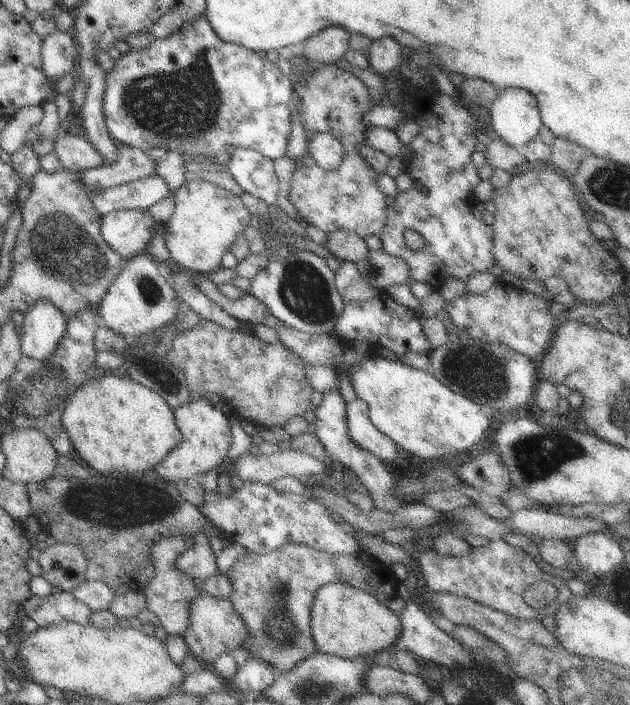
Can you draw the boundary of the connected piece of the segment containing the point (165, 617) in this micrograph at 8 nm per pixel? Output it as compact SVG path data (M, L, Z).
M160 538L152 546L152 562L155 573L148 582L145 592L146 606L159 619L164 629L172 636L184 636L190 626L190 604L199 594L199 589L194 586L193 578L180 572L176 568L176 560L194 544L193 538Z

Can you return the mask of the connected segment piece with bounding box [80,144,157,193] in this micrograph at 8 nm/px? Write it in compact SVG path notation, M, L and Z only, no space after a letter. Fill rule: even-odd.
M122 144L118 147L118 160L114 164L88 169L80 176L80 182L92 193L154 174L157 163L147 152Z

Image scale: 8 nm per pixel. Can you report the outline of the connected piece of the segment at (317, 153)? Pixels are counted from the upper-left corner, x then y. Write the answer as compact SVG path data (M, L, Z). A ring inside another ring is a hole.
M318 133L309 142L308 154L322 170L332 171L340 168L344 160L344 146L330 133Z

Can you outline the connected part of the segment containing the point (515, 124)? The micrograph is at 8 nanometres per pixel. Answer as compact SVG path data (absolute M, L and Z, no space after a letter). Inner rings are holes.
M510 87L501 91L491 106L490 118L497 137L518 150L523 150L533 138L538 137L543 126L536 95L525 88Z

